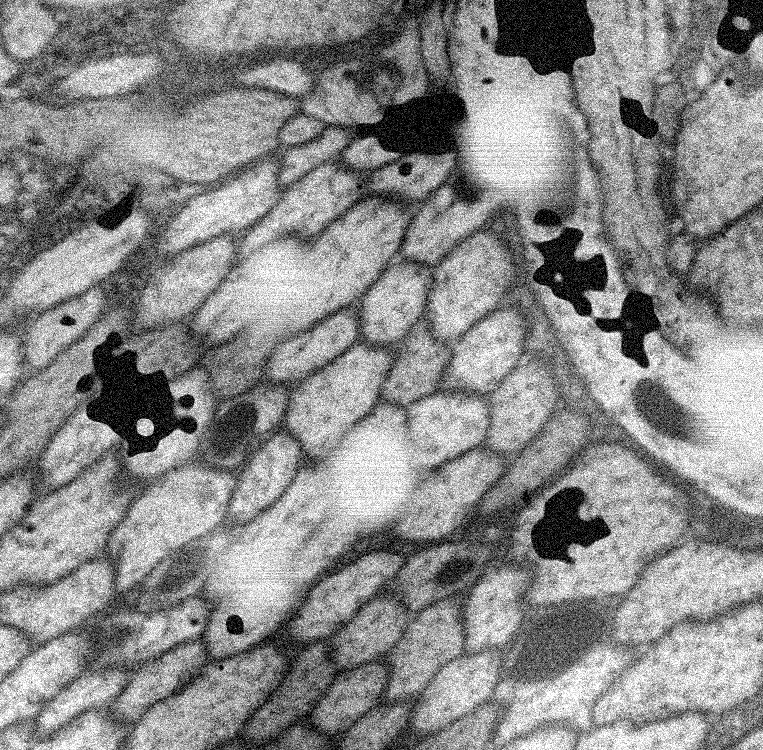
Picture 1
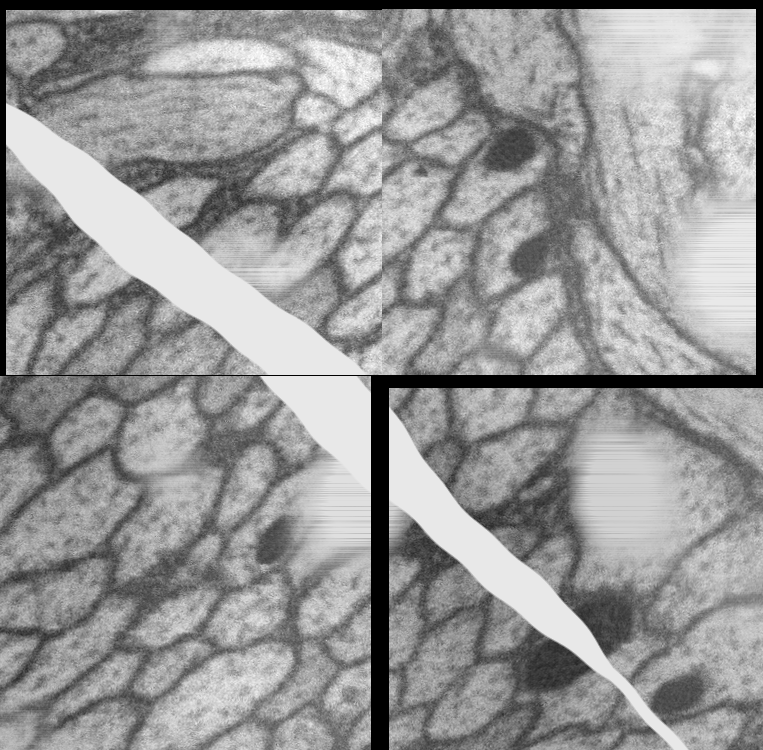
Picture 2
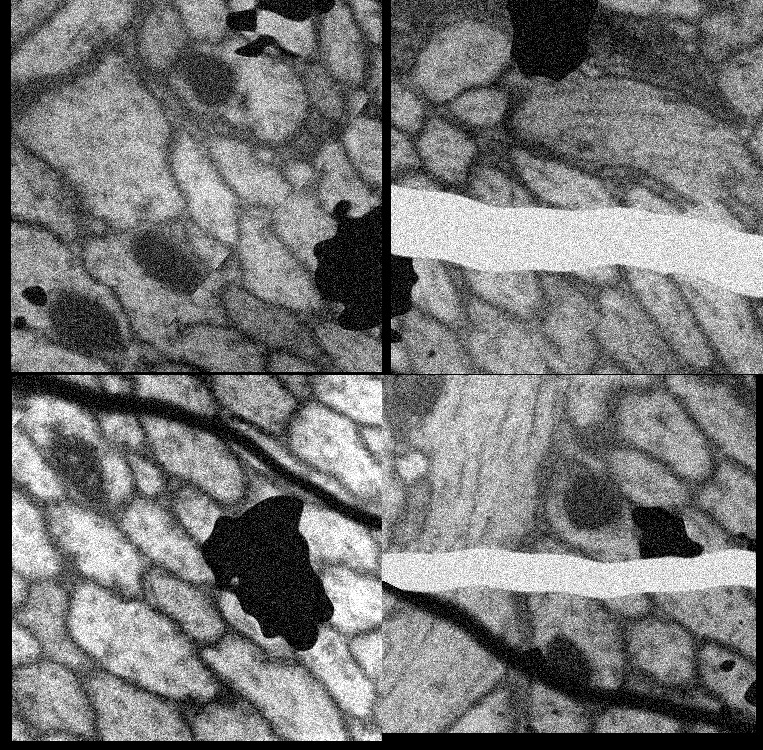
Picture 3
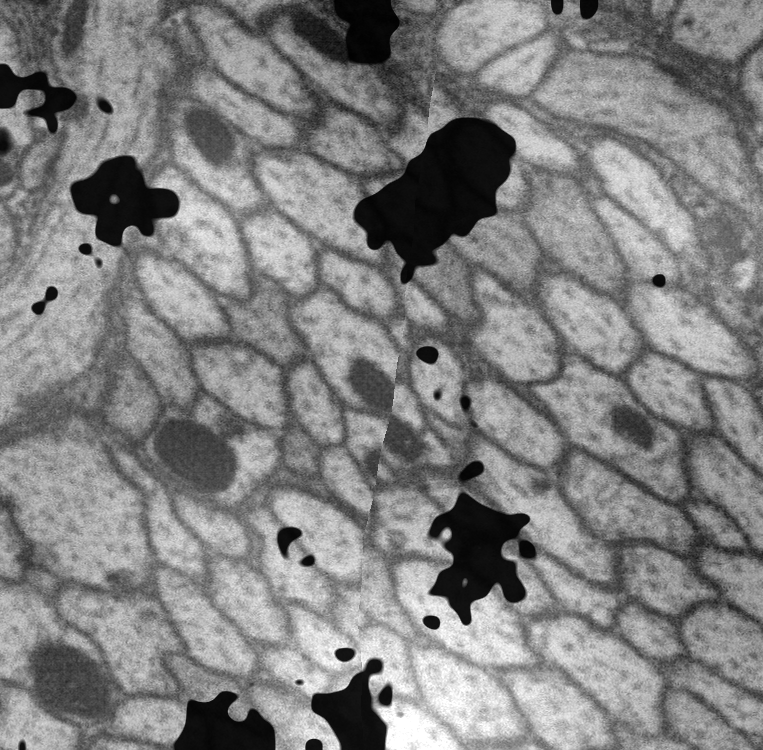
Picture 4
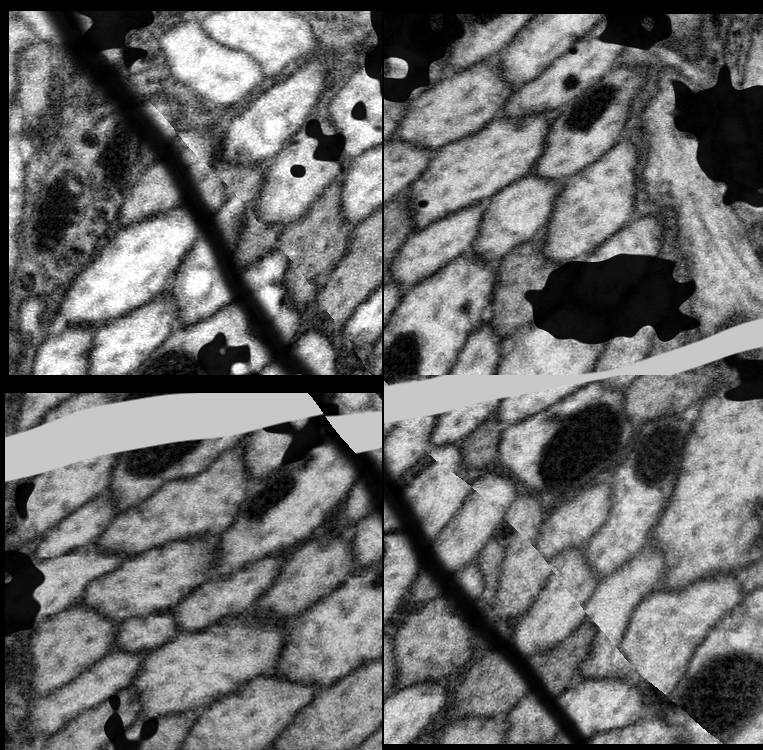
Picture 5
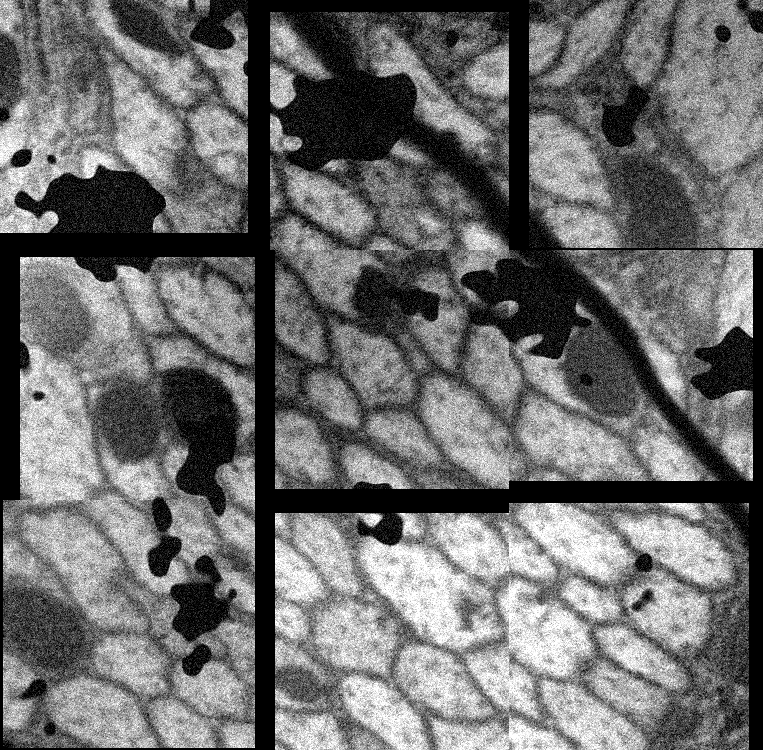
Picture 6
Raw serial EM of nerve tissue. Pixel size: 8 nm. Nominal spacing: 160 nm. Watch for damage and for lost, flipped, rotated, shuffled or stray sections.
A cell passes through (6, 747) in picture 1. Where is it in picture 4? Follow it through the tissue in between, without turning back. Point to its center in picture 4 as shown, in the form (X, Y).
(654, 636)

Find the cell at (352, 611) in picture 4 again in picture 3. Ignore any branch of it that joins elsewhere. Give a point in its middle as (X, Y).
(45, 612)

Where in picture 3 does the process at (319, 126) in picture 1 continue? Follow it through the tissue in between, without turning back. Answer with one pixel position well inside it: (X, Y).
(480, 108)

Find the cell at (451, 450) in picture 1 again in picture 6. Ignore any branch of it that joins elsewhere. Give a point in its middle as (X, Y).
(203, 305)

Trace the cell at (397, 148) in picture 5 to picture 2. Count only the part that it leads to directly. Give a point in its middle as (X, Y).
(318, 232)

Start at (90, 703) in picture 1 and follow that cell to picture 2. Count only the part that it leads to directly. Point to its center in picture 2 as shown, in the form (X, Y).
(112, 675)

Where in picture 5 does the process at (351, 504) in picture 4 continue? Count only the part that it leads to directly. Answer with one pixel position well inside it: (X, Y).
(402, 447)

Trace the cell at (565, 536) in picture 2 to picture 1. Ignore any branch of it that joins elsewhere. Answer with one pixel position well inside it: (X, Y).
(491, 614)

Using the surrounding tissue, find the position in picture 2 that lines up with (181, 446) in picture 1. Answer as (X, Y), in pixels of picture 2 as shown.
(148, 471)

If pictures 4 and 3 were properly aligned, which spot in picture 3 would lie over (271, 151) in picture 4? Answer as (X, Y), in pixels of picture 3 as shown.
(629, 490)

